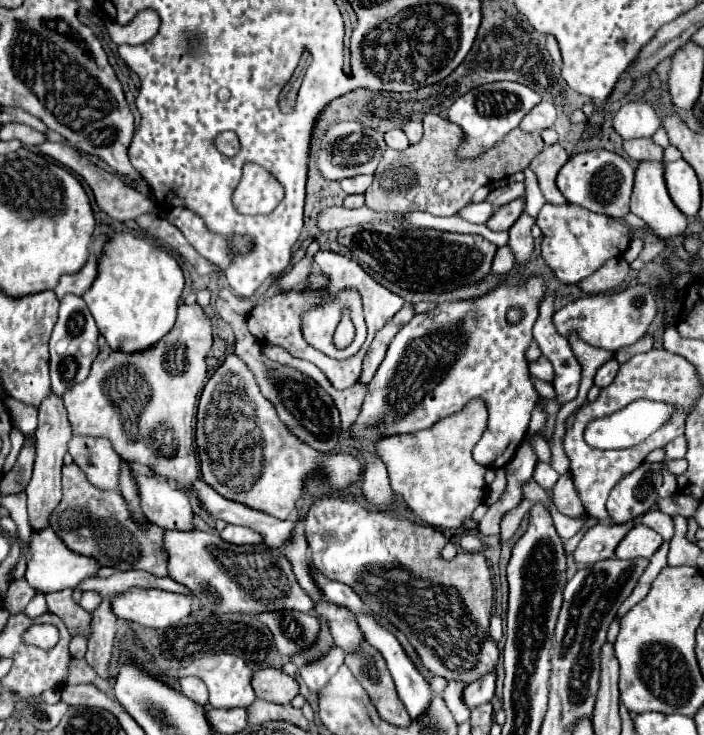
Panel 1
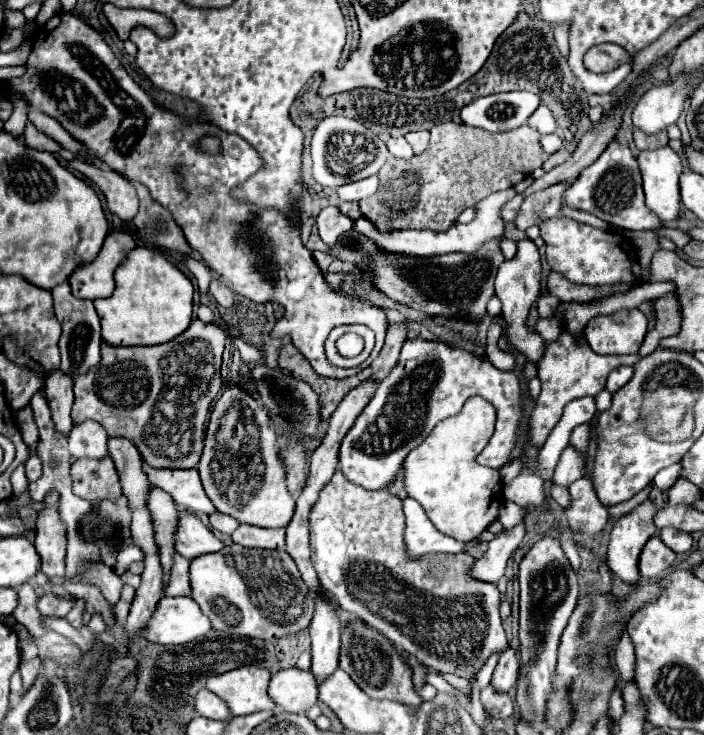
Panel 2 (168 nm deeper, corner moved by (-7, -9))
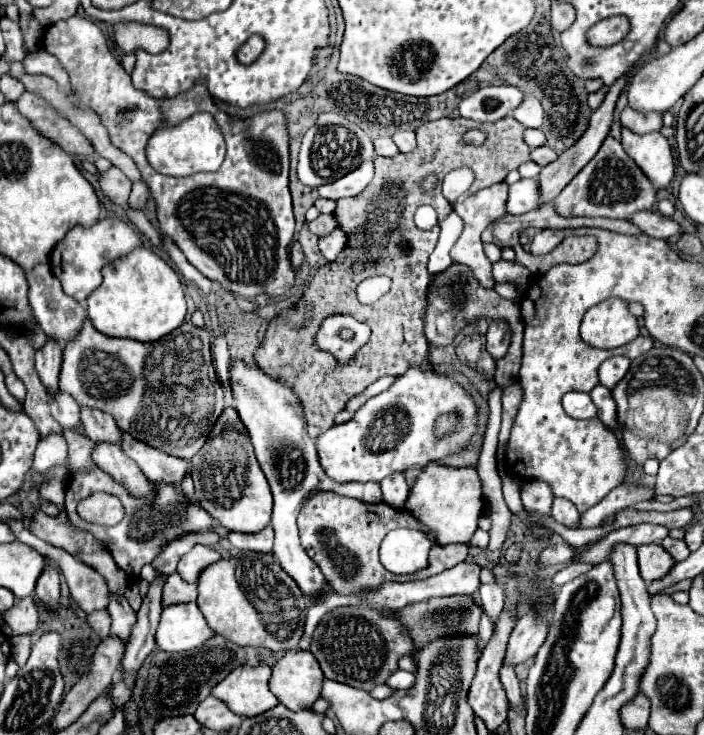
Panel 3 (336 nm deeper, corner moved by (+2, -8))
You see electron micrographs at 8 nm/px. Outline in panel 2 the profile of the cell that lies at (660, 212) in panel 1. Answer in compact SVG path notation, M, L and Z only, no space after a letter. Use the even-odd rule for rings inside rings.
M662 147L656 151L640 151L638 165L644 179L644 195L648 209L652 209L652 213L656 213L662 223L676 221L680 215L680 155L674 153L670 147Z

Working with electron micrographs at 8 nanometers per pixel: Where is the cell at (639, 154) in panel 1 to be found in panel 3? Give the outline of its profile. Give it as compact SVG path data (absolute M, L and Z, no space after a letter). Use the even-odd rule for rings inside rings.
M625 106L621 110L621 124L635 134L647 134L661 128L661 116L659 112L633 112L631 106Z

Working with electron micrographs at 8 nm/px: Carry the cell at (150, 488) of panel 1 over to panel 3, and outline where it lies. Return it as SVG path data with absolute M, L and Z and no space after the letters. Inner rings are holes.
M197 544L197 546L193 546L193 550L189 554L185 554L181 558L181 562L177 566L177 574L187 582L197 584L199 572L203 572L203 568L207 568L207 564L213 564L217 560L221 560L217 550Z

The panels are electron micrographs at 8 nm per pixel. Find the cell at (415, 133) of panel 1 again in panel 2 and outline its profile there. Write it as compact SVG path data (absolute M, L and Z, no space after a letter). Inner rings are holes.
M416 131L406 135L406 141L414 147L414 153L422 153L428 147L428 139L430 139L428 131Z

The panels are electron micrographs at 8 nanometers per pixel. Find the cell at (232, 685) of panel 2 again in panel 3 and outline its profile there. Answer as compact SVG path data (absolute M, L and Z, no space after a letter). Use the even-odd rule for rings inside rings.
M239 666L213 688L213 696L223 700L231 712L251 718L279 704L269 690L271 666Z

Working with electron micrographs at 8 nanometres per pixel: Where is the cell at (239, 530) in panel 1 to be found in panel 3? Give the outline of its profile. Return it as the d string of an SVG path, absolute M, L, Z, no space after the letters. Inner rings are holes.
M265 526L257 534L239 534L229 532L229 542L239 550L253 550L253 552L271 552L273 548L273 528Z

